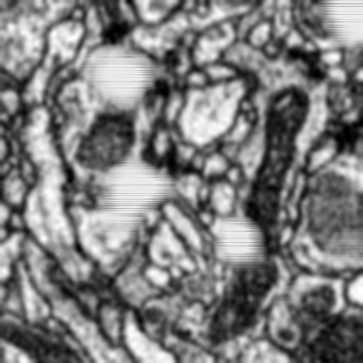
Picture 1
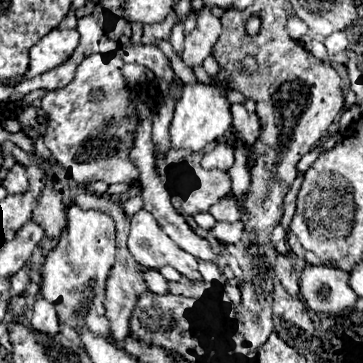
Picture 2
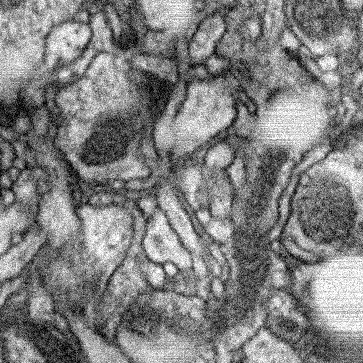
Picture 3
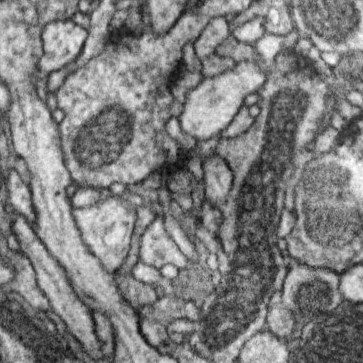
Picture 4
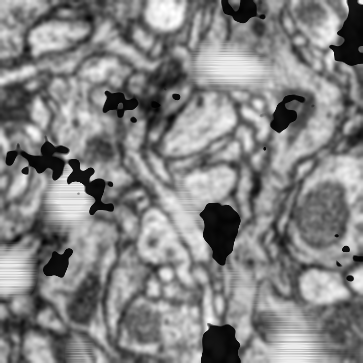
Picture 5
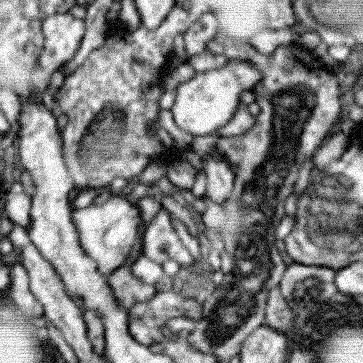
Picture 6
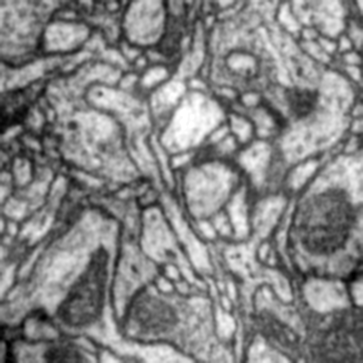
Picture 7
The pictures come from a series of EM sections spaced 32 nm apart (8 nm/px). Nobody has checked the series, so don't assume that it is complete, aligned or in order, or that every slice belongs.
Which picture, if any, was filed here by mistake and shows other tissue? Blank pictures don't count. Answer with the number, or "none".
none

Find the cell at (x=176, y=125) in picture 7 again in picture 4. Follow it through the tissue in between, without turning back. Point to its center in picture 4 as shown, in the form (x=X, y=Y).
(x=210, y=107)

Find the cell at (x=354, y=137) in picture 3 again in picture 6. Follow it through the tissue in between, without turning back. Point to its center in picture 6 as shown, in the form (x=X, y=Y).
(x=354, y=216)

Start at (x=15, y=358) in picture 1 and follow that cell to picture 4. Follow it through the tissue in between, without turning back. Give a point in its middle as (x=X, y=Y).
(x=25, y=344)

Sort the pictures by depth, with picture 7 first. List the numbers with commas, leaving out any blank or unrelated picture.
7, 5, 2, 3, 1, 6, 4

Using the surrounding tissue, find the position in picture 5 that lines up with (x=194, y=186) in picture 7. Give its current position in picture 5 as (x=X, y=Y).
(x=199, y=184)

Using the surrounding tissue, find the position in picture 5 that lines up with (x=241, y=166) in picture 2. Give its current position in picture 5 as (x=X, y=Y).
(x=246, y=163)

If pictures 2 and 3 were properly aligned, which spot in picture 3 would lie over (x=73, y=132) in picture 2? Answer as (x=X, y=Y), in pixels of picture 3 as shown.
(x=81, y=131)

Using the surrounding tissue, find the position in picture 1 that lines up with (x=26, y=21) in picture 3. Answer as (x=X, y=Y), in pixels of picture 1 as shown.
(x=24, y=21)

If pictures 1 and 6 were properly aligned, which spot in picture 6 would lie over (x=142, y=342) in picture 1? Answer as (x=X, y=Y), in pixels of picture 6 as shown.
(x=127, y=347)

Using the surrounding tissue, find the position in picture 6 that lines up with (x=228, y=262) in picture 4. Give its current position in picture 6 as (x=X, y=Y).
(x=229, y=258)

